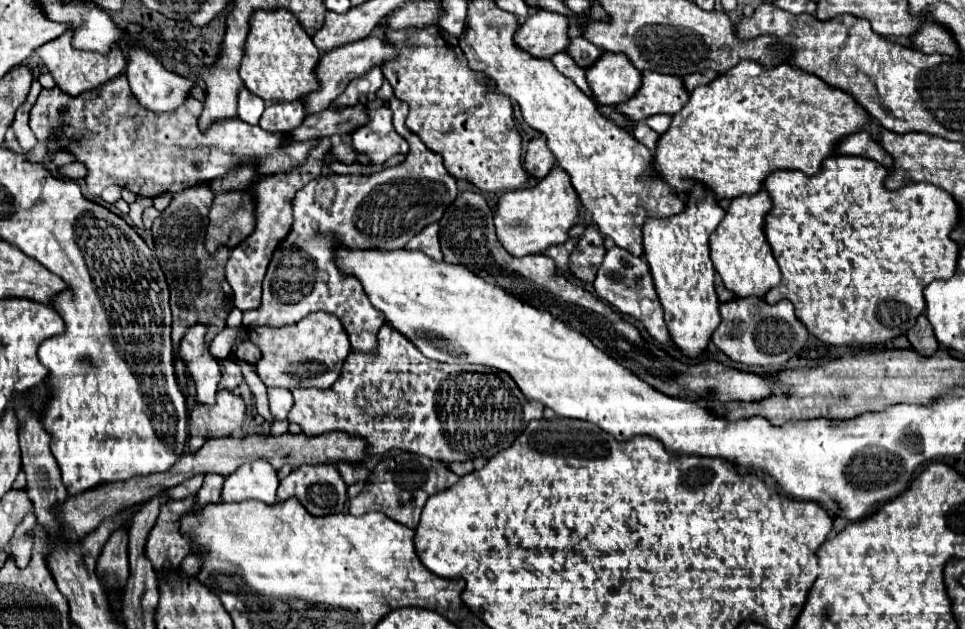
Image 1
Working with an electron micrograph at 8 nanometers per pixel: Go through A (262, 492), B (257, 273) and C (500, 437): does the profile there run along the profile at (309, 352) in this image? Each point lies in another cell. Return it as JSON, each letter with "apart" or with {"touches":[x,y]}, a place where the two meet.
{"A":"apart","B":"apart","C":{"touches":[333,382]}}

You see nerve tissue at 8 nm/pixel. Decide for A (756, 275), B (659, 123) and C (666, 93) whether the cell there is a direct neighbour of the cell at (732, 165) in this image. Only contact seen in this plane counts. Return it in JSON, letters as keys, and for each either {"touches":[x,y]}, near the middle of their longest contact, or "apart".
{"A":{"touches":[747,194]},"B":{"touches":[668,127]},"C":{"touches":[682,107]}}

